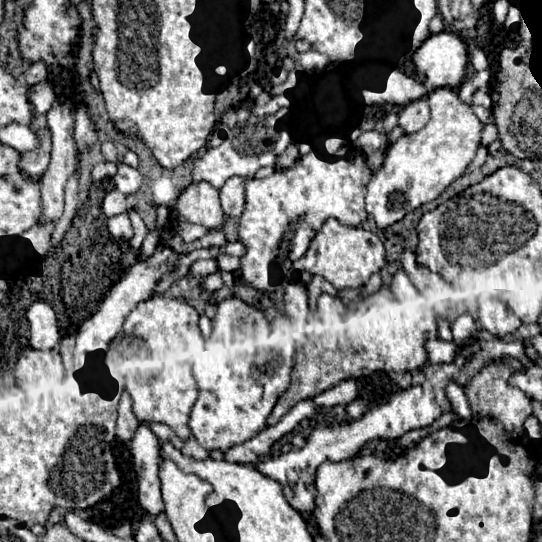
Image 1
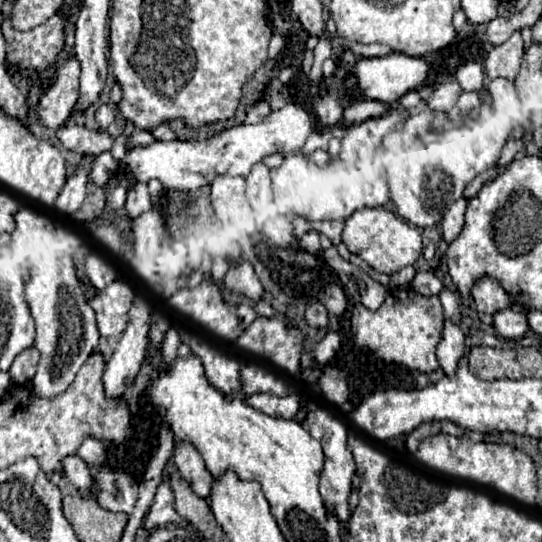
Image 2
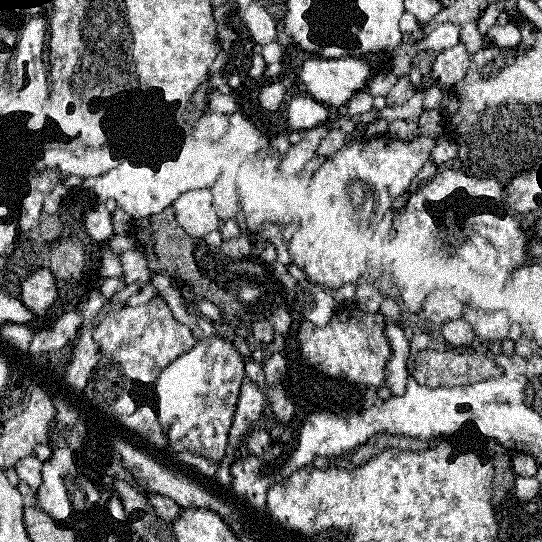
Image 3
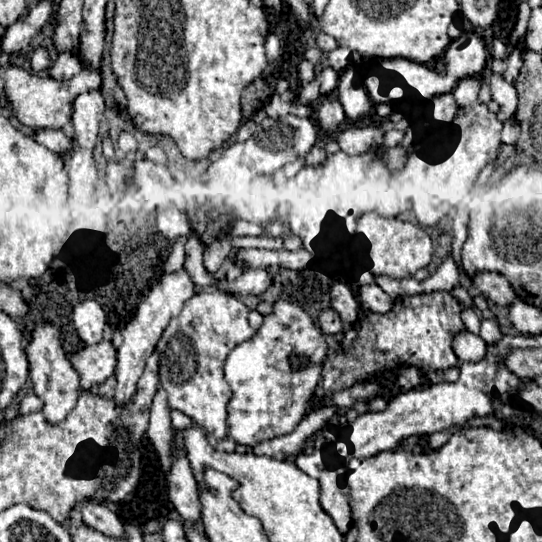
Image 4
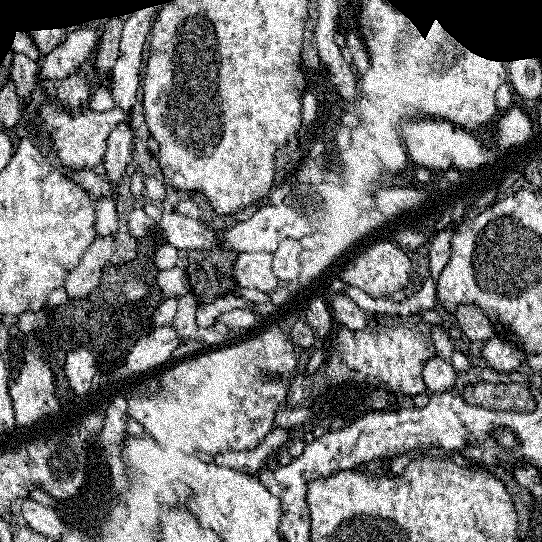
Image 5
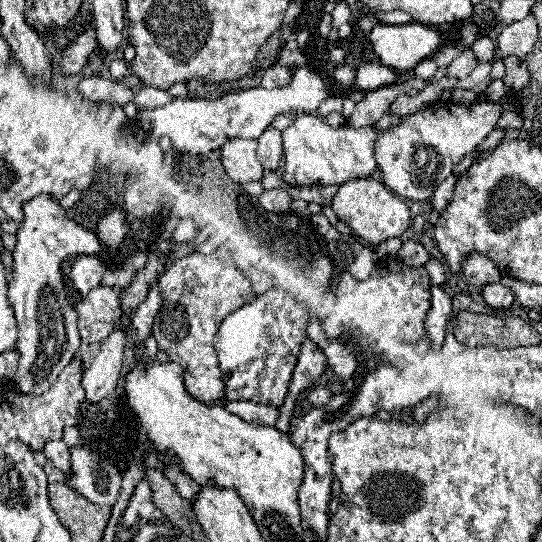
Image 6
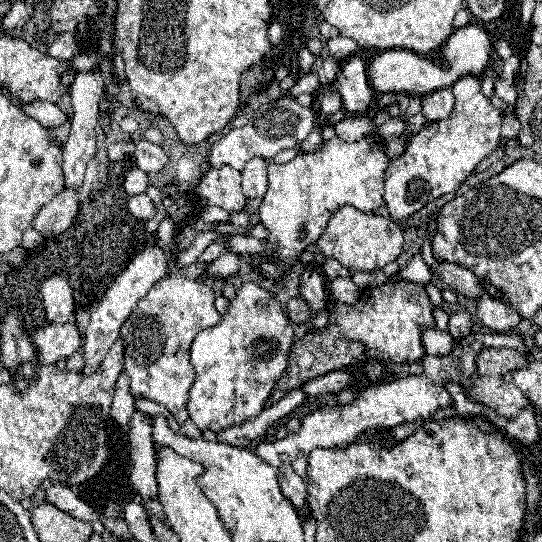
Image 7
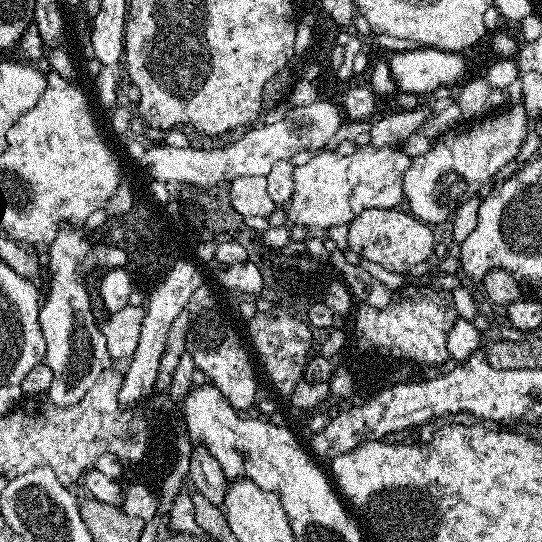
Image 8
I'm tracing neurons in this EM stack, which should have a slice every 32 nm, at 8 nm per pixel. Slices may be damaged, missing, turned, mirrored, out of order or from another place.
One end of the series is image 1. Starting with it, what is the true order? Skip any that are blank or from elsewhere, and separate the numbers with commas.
1, 7, 4, 5, 8, 2, 6, 3

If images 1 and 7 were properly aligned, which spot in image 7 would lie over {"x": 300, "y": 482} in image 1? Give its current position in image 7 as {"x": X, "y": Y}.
{"x": 293, "y": 468}

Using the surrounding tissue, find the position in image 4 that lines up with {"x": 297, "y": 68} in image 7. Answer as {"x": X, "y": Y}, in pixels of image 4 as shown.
{"x": 296, "y": 81}

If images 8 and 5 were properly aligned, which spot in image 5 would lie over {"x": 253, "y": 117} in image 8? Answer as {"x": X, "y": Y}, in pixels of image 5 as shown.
{"x": 264, "y": 191}

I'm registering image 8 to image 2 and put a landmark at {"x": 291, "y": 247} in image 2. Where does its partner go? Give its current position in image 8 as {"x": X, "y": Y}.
{"x": 294, "y": 250}

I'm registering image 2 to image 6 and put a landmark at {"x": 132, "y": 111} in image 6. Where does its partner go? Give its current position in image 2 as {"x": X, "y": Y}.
{"x": 118, "y": 157}

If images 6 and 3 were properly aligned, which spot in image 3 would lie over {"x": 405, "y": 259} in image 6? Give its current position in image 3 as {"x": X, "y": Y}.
{"x": 362, "y": 303}

